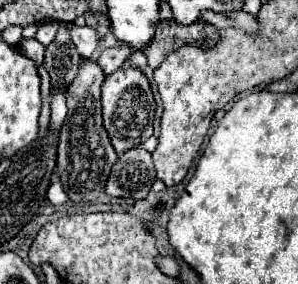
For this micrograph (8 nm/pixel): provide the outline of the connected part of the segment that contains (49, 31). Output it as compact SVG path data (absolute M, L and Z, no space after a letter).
M44 21L42 25L38 25L38 33L36 33L36 39L46 47L52 43L56 31L58 31L60 23L58 21Z

